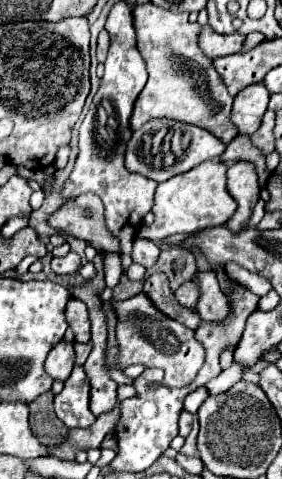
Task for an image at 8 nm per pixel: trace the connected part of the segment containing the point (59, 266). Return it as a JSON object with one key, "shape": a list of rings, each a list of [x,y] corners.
{"shape":[[[68,252],[64,258],[52,260],[52,272],[56,274],[74,274],[80,268],[80,256],[76,252]]]}

